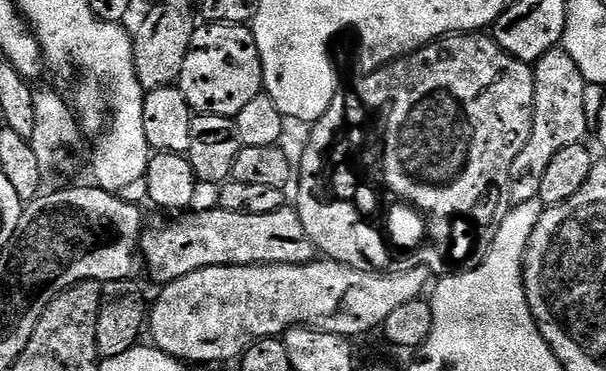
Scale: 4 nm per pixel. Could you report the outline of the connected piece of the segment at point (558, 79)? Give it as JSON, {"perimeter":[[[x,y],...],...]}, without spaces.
{"perimeter":[[[563,46],[555,47],[553,51],[548,51],[539,59],[537,63],[534,65],[534,89],[536,92],[534,93],[534,121],[532,122],[532,132],[530,133],[530,141],[526,141],[526,145],[522,145],[522,153],[518,153],[518,157],[514,157],[514,165],[510,165],[510,173],[508,174],[508,182],[506,184],[506,192],[508,191],[508,195],[512,198],[511,202],[513,204],[521,203],[522,201],[534,201],[535,199],[540,198],[540,190],[542,189],[542,176],[546,173],[546,169],[550,165],[550,161],[556,156],[557,153],[562,149],[566,149],[566,145],[574,145],[575,143],[584,143],[586,137],[584,134],[589,134],[590,125],[586,121],[586,104],[585,98],[586,93],[585,89],[585,81],[582,77],[582,73],[578,70],[578,65],[574,65],[574,61],[571,60],[570,55],[566,53],[563,49]]]}

